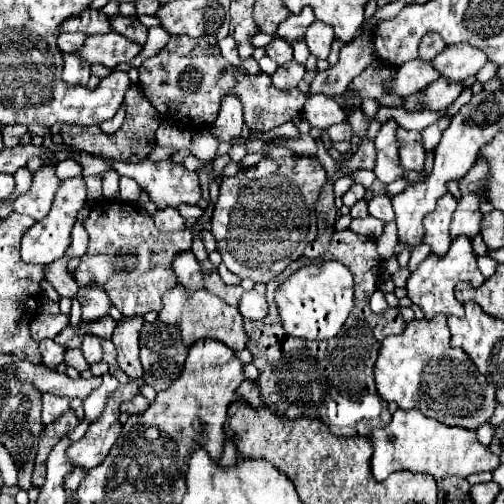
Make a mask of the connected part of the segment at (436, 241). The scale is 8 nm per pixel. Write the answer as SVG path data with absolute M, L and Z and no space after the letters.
M446 193L444 197L438 199L436 209L428 217L424 217L424 229L426 229L424 243L428 243L432 251L438 255L444 255L452 243L450 221L452 221L454 209L456 209L456 199L454 195Z

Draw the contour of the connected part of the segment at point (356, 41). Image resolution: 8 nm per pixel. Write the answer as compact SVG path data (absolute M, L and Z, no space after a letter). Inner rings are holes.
M364 33L354 37L348 45L340 49L340 59L326 71L318 71L310 83L308 95L328 95L328 97L342 97L348 83L358 77L372 61L376 59L372 39Z

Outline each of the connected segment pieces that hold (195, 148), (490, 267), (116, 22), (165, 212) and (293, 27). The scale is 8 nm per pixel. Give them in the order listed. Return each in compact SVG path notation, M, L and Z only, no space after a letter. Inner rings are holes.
M200 129L192 133L192 155L202 159L202 161L212 161L218 149L218 139L208 131Z
M488 255L477 257L477 263L478 268L484 275L485 279L491 277L495 273L498 266L498 263Z
M118 13L118 15L110 17L110 23L112 23L112 29L116 33L122 33L130 41L138 41L140 45L146 43L148 29L138 21L138 17L134 17L134 15L120 15Z
M176 207L156 209L152 219L156 221L156 227L160 231L178 231L178 229L184 229L184 217L178 213Z
M308 5L298 15L290 15L286 21L282 21L282 25L278 27L278 37L286 39L286 41L300 39L300 37L304 37L306 29L310 27L312 21L314 21L314 11Z

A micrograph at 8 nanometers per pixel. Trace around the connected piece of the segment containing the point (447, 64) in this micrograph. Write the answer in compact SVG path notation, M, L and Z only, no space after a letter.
M458 43L446 47L440 55L436 55L434 67L440 71L440 75L452 81L464 81L468 77L474 77L486 61L488 59L482 49L476 49L468 43Z

